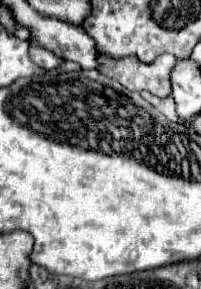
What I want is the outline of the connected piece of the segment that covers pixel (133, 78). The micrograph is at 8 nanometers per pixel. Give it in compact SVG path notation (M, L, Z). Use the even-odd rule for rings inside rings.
M160 54L154 62L144 64L138 58L108 58L100 56L98 64L102 66L102 74L118 80L122 86L128 90L148 90L160 98L166 98L172 88L170 88L170 70L174 66L176 58L172 54Z

